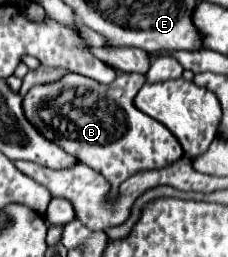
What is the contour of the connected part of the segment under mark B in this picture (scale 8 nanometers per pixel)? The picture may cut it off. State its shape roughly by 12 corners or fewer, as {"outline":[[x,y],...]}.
{"outline":[[66,73],[22,109],[48,141],[118,187],[182,157],[134,107],[146,75]]}

